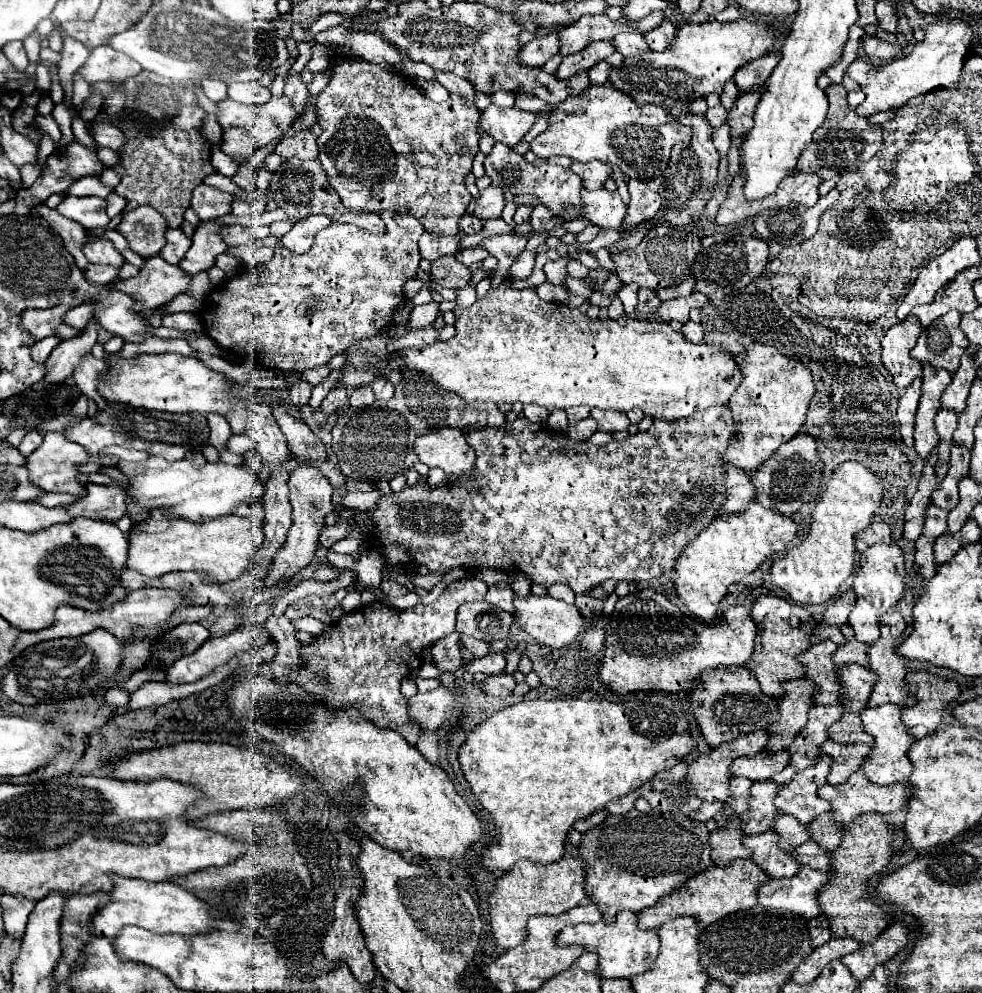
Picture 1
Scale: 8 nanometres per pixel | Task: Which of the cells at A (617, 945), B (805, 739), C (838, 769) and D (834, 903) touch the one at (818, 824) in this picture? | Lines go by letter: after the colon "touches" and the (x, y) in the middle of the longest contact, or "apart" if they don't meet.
A: apart
B: apart
C: apart
D: touches (841, 839)

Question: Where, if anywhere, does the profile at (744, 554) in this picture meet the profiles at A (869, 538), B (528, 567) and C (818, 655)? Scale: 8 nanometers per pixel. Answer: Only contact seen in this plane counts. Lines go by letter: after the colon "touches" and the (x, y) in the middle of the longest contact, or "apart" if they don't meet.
A: apart
B: touches (694, 538)
C: apart

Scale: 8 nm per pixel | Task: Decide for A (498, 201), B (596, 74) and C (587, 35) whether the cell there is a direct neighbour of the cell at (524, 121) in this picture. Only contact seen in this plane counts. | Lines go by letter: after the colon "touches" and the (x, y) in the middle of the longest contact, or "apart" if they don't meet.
A: apart
B: apart
C: apart

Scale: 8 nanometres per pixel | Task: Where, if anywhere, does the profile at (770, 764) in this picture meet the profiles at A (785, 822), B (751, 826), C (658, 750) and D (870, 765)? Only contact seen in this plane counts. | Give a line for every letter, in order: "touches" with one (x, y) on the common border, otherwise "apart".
A: apart
B: touches (762, 780)
C: apart
D: apart

